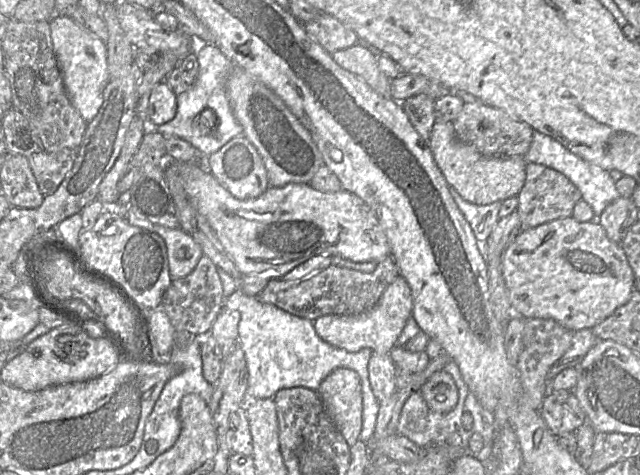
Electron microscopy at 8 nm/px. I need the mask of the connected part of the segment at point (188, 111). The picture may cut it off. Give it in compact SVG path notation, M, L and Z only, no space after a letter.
M207 44L196 55L199 71L193 86L178 95L175 117L160 126L152 127L165 138L178 137L195 147L204 157L217 152L231 139L243 135L243 128L237 121L226 90L227 80L232 72L233 64L213 44Z

